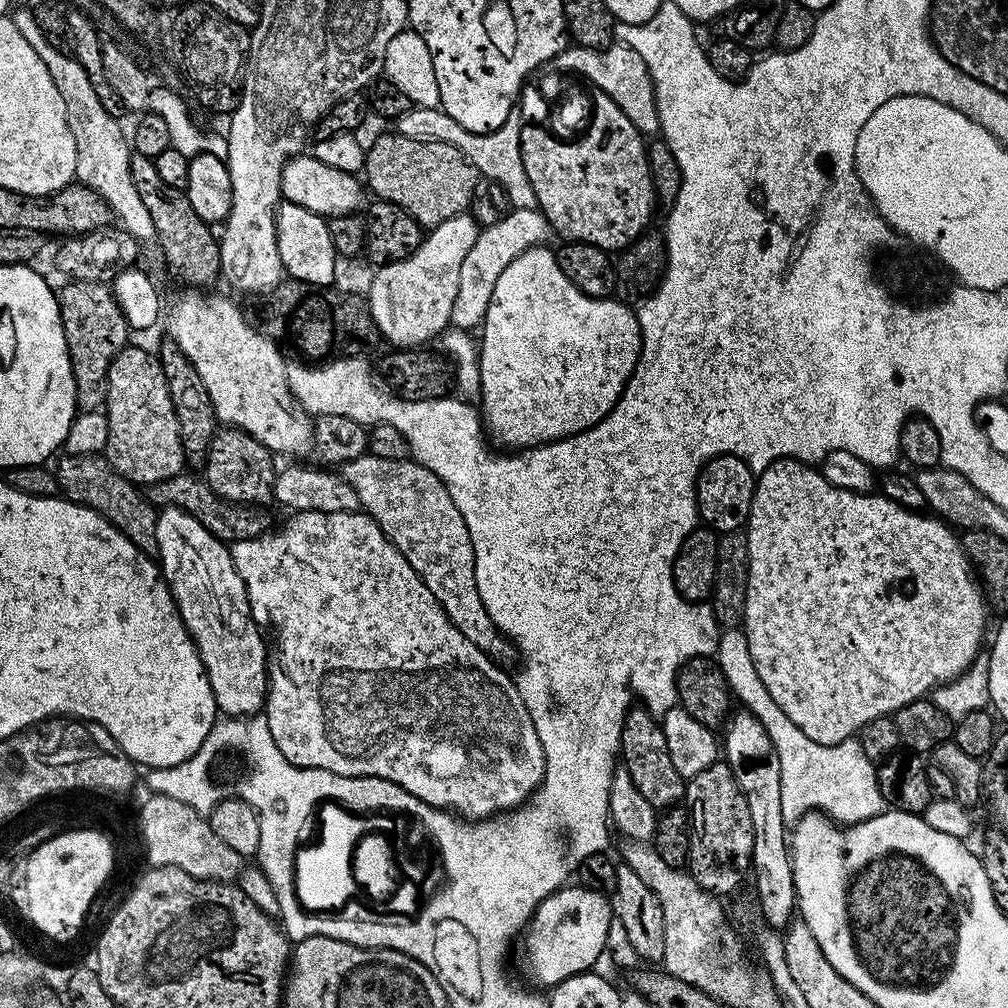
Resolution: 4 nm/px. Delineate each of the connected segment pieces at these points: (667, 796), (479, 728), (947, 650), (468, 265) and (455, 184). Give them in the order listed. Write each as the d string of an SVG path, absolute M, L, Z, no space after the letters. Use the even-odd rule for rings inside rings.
M633 706L628 709L622 738L620 739L619 759L622 767L634 778L634 786L642 793L642 798L650 802L658 810L667 810L679 805L686 796L686 781L674 770L674 761L670 759L670 750L666 747L664 725L643 706Z
M360 510L354 512L296 512L289 516L292 517L281 526L280 532L272 530L253 540L234 540L230 544L232 561L248 591L248 605L252 611L252 616L257 624L261 626L267 625L266 622L269 620L276 627L276 652L274 648L274 655L271 657L268 665L266 719L269 722L270 734L273 735L274 743L278 746L278 750L281 751L283 758L286 758L286 761L291 764L293 769L317 768L318 770L333 771L334 774L340 775L377 776L386 782L394 782L398 786L402 786L402 790L414 794L414 798L426 802L430 807L451 810L455 815L469 822L486 820L493 814L519 808L544 782L544 747L538 738L538 730L534 730L534 722L526 710L526 702L522 698L520 691L516 688L515 679L511 675L507 676L500 669L503 667L493 660L491 656L487 656L481 648L474 646L474 642L470 642L470 638L466 638L466 634L462 634L462 630L454 627L448 615L442 610L438 598L434 598L434 594L430 594L430 590L426 590L426 582L422 582L422 578L418 578L414 566L410 566L410 562L406 562L406 558L402 558L402 554L388 541L384 531L373 522L371 516Z
M775 460L756 476L756 489L746 525L748 589L742 627L762 686L766 686L770 698L778 702L778 710L782 710L782 714L786 714L806 738L819 744L841 744L843 740L853 739L870 718L892 716L902 706L925 699L937 685L964 675L981 655L980 643L984 640L984 627L990 613L985 590L974 575L972 561L963 550L961 537L935 515L924 514L920 510L904 508L883 494L858 494L830 486L819 470L799 460Z
M537 207L512 208L498 222L483 225L474 246L470 246L470 254L466 254L462 261L462 270L458 270L458 294L454 294L451 327L456 330L479 329L490 306L494 282L498 282L502 270L506 270L506 266L510 266L518 254L547 245L548 236L548 219Z
M389 130L385 136L378 137L372 145L370 143L367 145L362 176L366 184L368 179L373 192L371 195L375 199L394 202L402 210L409 212L425 230L437 228L442 222L467 213L474 198L474 186L478 179L476 169L453 144L417 142L401 136L395 130Z

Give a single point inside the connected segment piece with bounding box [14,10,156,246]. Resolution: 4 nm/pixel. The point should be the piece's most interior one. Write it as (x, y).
(103, 156)

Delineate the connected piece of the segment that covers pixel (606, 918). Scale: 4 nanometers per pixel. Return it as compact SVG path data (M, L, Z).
M565 886L548 896L536 908L522 936L533 978L540 984L555 986L579 972L595 969L596 959L605 955L606 934L612 919L612 901L603 892Z

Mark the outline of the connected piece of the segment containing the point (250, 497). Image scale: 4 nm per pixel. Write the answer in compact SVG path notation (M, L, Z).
M224 426L217 429L215 435L212 436L207 458L202 465L202 476L207 480L210 490L214 490L214 494L218 494L223 500L229 500L235 504L264 506L269 503L267 500L273 499L272 483L275 482L278 471L278 464L275 464L274 460L274 454L252 435L246 434L240 428Z

